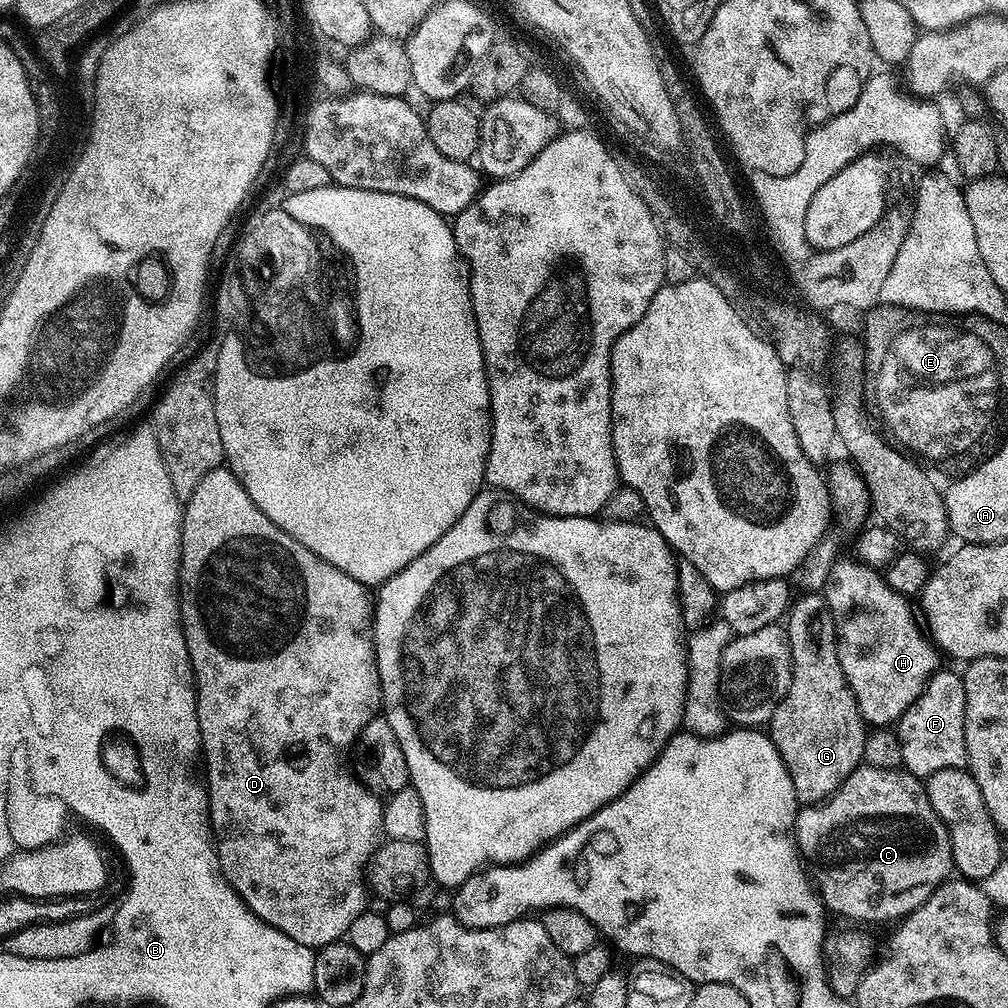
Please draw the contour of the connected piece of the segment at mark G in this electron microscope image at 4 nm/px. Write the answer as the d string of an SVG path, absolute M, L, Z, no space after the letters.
M804 594L786 613L792 655L790 686L770 721L770 735L794 782L801 805L819 804L837 792L864 759L866 725L842 674L836 649L836 623L820 594Z

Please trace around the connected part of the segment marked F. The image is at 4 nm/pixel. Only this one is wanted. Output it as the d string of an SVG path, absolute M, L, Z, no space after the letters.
M937 670L928 680L920 697L902 714L894 731L902 746L902 768L911 776L927 778L938 770L967 768L966 738L966 690L959 671Z

